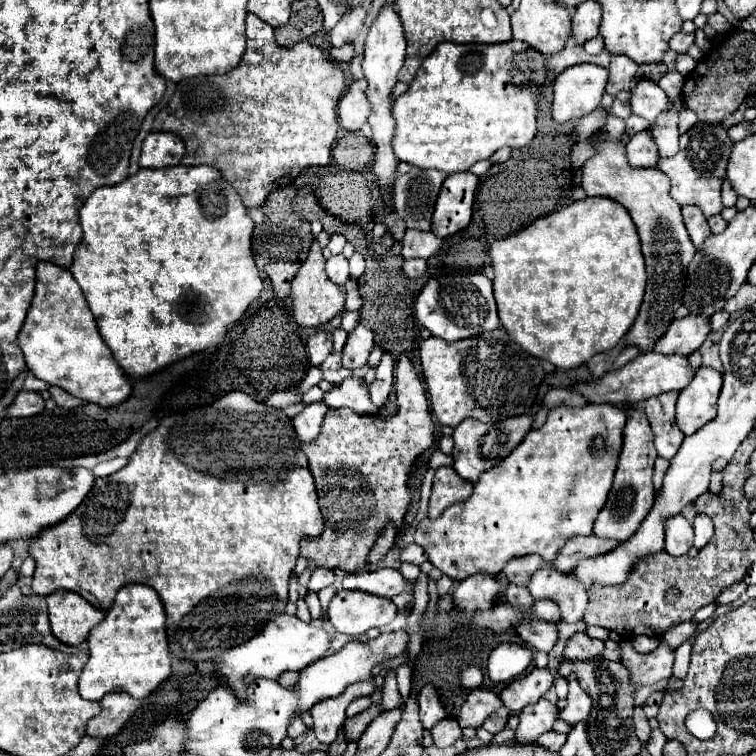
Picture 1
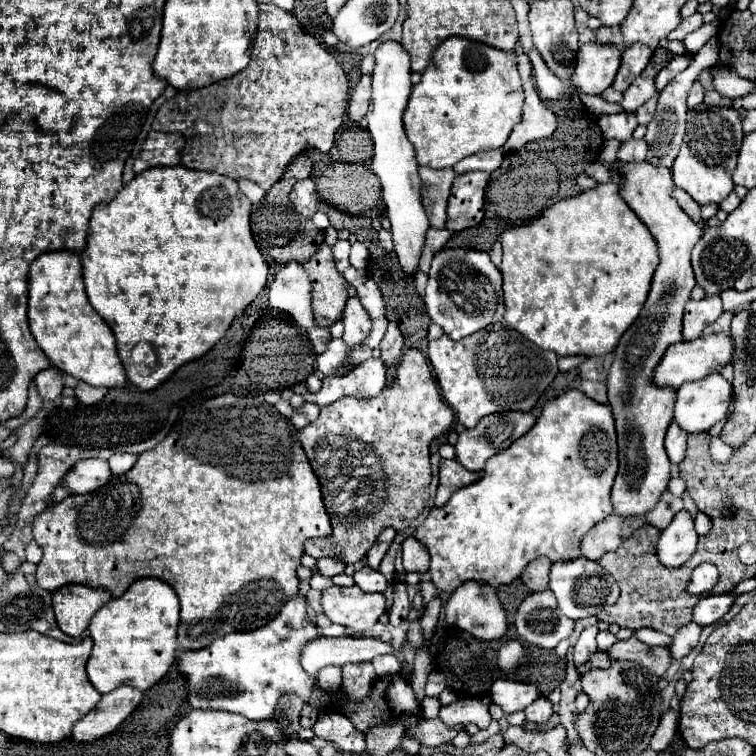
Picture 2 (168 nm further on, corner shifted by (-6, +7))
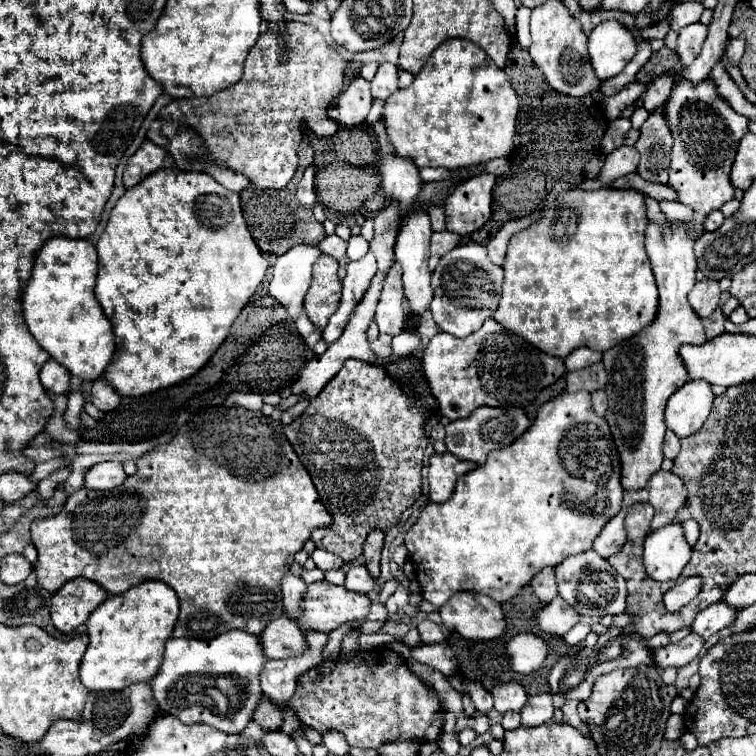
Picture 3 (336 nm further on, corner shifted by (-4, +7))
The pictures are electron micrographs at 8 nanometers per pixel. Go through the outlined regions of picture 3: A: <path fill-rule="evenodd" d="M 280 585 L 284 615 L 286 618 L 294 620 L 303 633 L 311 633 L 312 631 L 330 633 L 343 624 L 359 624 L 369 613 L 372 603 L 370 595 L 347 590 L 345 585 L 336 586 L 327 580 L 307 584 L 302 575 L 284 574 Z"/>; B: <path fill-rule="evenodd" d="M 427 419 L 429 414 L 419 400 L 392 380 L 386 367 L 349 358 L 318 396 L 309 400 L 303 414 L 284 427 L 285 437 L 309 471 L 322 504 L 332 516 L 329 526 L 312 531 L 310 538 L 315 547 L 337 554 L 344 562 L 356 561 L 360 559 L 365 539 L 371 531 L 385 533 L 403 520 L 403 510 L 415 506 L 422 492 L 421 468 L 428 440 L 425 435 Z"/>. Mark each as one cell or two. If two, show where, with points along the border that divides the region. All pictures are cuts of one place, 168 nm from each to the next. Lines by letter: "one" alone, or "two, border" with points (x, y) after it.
A: two, border (308, 584), (299, 605), (301, 612), (293, 619)
B: one

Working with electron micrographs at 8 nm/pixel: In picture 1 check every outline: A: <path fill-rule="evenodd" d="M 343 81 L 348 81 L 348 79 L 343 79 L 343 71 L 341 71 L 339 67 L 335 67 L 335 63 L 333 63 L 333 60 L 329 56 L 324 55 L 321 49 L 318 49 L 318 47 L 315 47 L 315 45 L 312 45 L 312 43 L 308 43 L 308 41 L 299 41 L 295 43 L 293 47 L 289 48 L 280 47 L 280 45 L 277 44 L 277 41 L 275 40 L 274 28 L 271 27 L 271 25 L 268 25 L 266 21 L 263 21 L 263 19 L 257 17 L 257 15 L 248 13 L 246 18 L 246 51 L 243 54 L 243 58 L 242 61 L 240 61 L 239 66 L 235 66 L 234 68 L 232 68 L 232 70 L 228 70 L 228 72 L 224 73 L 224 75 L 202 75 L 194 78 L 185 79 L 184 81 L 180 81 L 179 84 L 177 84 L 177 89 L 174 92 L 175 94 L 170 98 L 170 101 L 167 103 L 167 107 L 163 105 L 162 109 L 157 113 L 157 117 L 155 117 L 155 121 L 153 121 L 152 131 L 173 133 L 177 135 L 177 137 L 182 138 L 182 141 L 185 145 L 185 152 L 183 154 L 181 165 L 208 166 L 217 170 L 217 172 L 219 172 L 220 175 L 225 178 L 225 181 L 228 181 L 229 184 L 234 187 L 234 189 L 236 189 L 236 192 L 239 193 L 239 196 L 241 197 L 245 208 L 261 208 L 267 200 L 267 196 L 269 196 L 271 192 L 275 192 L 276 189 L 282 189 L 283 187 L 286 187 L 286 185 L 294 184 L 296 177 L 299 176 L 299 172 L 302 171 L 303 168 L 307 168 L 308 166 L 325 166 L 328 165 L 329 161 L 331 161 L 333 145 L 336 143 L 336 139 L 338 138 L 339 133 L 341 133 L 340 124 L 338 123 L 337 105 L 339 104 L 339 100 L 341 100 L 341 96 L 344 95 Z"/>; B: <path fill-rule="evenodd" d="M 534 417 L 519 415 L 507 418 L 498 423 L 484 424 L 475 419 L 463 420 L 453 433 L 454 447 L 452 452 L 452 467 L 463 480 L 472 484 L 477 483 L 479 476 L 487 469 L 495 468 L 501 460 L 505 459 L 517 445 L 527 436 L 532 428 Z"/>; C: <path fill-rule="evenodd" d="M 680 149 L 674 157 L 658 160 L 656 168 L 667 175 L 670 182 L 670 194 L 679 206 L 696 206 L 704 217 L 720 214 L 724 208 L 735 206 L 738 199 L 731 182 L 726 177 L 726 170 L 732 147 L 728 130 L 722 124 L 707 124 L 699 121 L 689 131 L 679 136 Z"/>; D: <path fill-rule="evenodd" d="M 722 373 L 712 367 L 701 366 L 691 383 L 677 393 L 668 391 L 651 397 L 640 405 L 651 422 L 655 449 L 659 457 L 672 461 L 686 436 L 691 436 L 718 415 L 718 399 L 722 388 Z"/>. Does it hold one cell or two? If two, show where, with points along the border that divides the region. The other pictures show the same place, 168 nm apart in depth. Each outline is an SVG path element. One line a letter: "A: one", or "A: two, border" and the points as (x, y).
A: one
B: one
C: two, border (725, 176), (721, 183), (721, 203), (724, 207)
D: two, border (679, 393), (675, 402), (674, 420), (676, 426), (686, 435)

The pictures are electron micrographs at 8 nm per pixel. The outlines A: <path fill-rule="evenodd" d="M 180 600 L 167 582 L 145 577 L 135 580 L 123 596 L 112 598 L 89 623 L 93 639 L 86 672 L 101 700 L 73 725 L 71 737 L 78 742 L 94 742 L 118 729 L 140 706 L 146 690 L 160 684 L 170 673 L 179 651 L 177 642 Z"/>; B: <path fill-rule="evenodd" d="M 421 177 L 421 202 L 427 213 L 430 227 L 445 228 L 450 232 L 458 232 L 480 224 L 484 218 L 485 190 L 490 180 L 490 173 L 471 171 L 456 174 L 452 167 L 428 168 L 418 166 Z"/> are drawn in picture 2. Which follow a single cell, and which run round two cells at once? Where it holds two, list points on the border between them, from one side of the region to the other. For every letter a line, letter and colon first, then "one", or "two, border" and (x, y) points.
A: two, border (144, 692), (130, 685), (123, 684), (102, 694)
B: two, border (457, 174), (453, 179), (447, 199), (444, 227)

